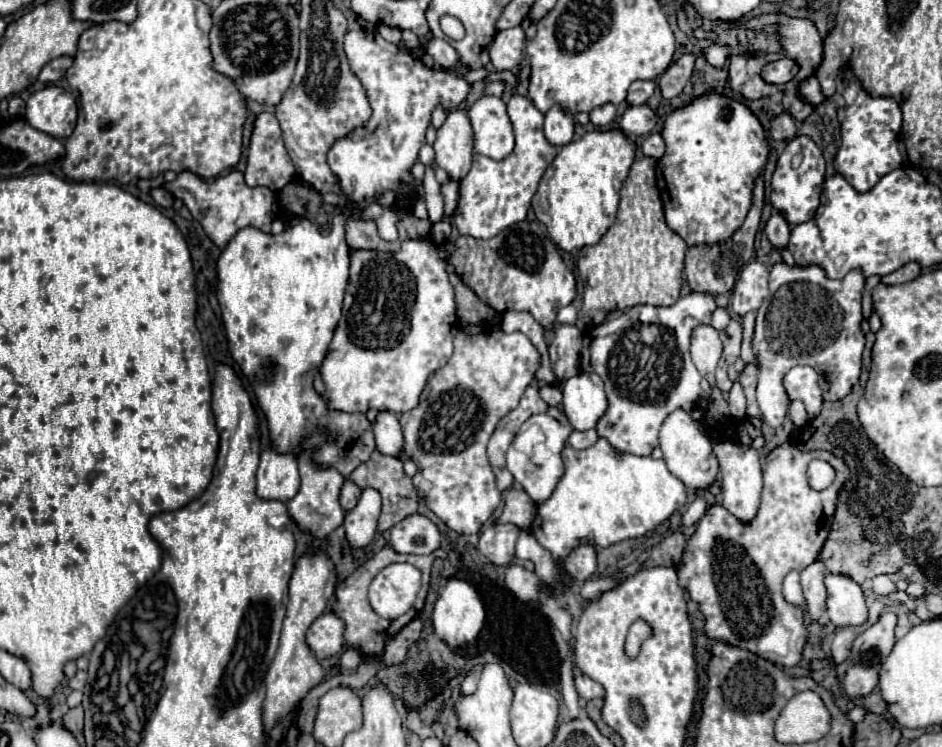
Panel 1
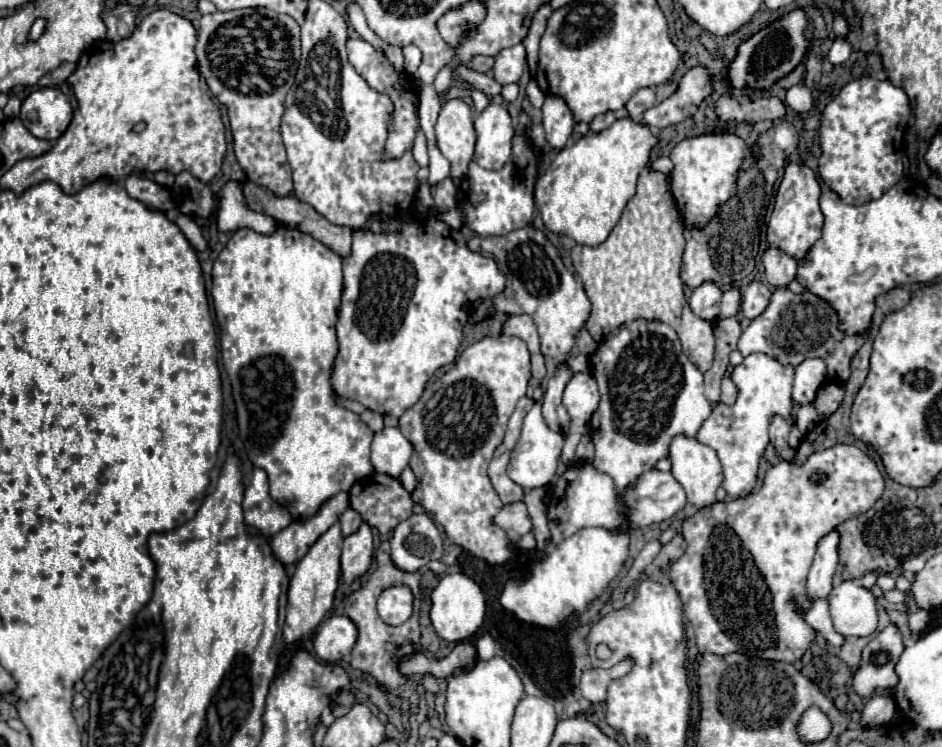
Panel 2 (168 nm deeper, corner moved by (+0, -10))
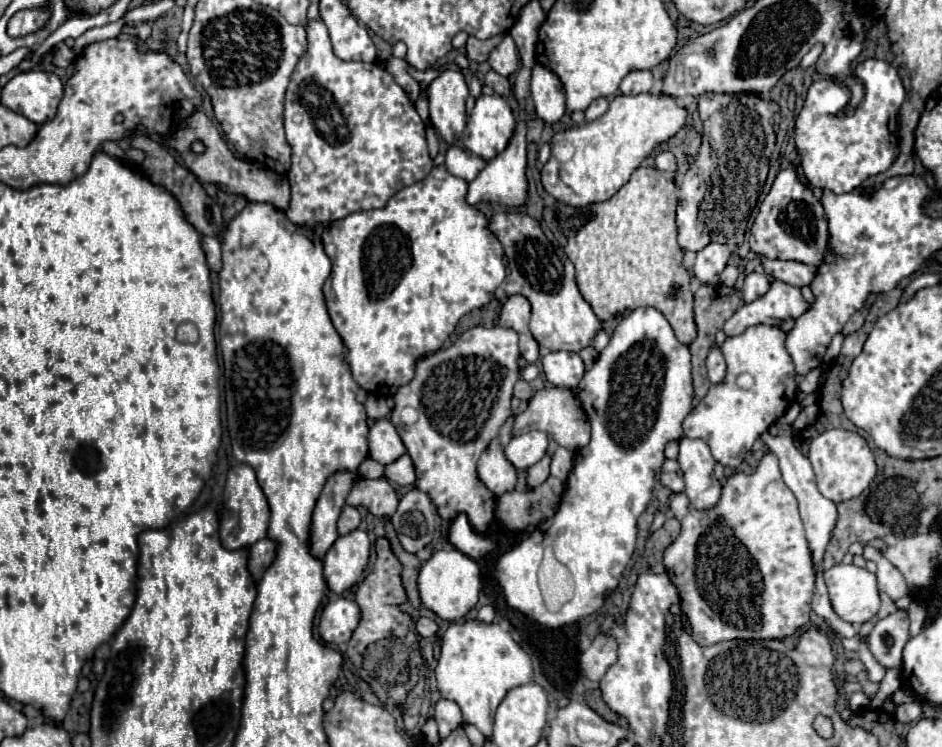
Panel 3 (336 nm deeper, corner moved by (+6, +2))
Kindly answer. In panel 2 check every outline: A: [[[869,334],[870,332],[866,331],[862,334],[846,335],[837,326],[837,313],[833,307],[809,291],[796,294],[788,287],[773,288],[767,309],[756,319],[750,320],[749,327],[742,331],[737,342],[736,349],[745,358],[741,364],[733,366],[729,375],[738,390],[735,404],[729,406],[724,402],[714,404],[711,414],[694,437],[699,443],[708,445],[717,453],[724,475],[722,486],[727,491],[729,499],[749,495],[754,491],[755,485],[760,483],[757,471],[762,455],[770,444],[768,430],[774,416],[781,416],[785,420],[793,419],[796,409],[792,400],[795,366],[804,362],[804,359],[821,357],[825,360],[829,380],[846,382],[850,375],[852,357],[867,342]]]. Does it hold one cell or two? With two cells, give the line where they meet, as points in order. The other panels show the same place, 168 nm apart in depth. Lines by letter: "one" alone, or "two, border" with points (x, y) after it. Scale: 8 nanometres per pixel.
A: two, border (745, 357), (753, 351), (759, 351), (776, 358), (783, 364), (794, 366)

